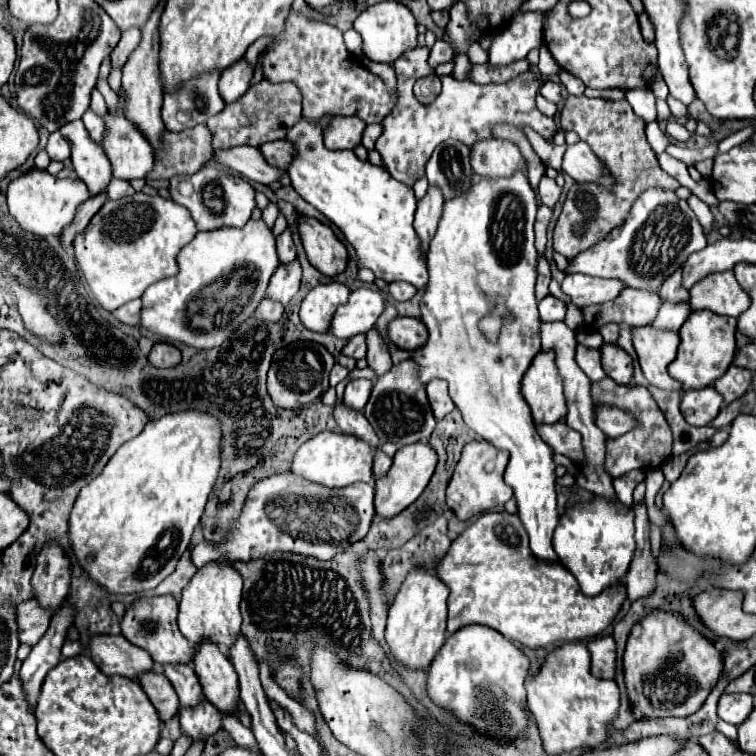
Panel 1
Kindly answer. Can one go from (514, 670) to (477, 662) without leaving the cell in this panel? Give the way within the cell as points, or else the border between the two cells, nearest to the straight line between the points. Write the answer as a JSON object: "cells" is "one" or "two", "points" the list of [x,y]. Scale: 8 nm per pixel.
{"cells":"one","points":[[496,652]]}

